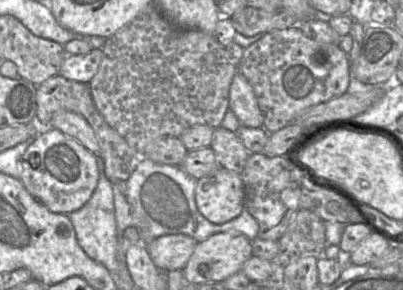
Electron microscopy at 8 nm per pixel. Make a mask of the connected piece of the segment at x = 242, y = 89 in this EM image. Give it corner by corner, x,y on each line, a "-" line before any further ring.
239,71
234,75
230,85
229,109
234,112
240,125
249,128
263,127
263,114
253,88

